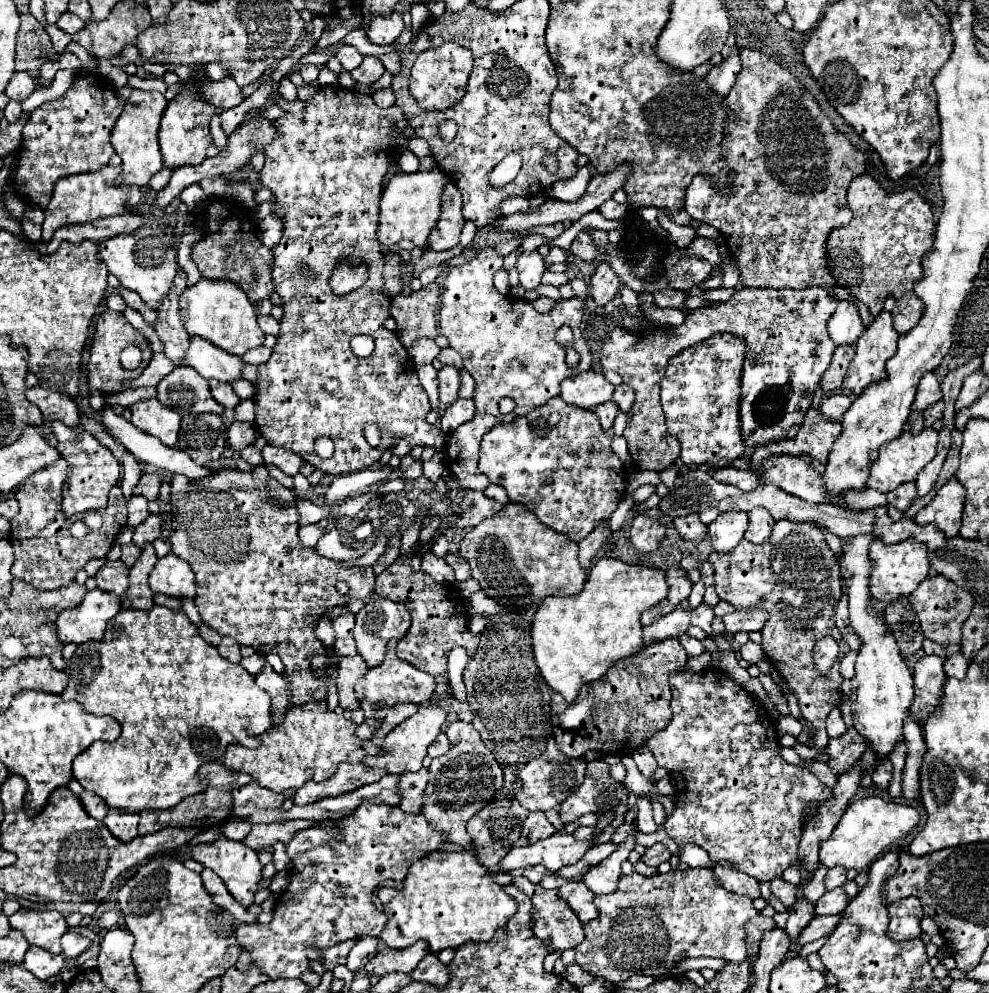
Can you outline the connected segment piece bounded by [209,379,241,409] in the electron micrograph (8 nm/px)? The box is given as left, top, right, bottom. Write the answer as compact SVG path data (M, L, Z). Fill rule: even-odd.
M211 379L209 385L211 385L211 391L213 391L213 399L219 405L223 405L227 409L235 409L239 405L241 399L235 395L235 391L233 391L233 387L229 383L217 383L217 381Z

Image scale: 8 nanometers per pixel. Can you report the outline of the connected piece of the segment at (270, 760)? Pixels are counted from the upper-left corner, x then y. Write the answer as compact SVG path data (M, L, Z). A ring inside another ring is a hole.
M309 701L305 705L293 705L285 711L281 725L271 727L261 735L261 747L247 749L243 745L229 745L223 763L233 771L251 775L261 787L275 793L287 789L299 789L307 781L327 781L343 761L361 763L367 755L381 755L381 747L373 741L361 741L355 735L357 725L343 715L329 711L325 701Z

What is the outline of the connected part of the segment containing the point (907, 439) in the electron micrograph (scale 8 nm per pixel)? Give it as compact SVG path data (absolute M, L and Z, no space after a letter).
M923 429L919 435L903 433L901 437L881 445L879 459L877 459L877 463L873 463L869 481L865 485L869 489L877 489L881 493L889 493L905 481L915 481L917 473L935 457L935 447L937 447L937 431L935 429Z

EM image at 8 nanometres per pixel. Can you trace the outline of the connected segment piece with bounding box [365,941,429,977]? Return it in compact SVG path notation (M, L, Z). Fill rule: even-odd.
M417 941L413 947L407 949L385 947L371 961L367 961L365 971L377 977L383 977L387 973L411 973L427 953L429 953L429 945L421 941Z

